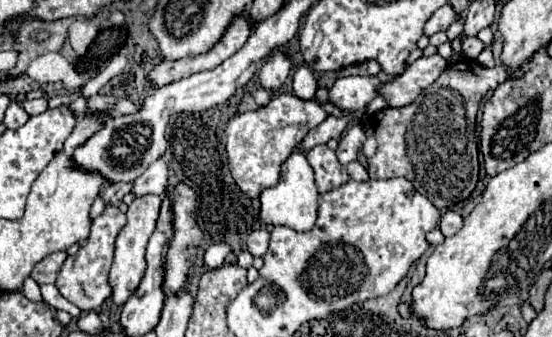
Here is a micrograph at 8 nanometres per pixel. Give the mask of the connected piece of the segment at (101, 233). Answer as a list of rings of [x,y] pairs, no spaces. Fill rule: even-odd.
[[[106,205],[104,211],[92,221],[92,233],[88,237],[88,243],[84,243],[76,255],[70,255],[64,261],[62,271],[58,273],[56,285],[58,285],[60,293],[70,303],[74,303],[78,309],[82,309],[86,313],[96,311],[112,295],[112,287],[108,283],[108,273],[110,273],[112,261],[114,261],[116,237],[124,229],[124,225],[126,225],[126,215],[114,205]]]

